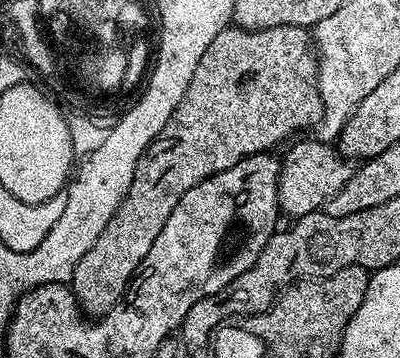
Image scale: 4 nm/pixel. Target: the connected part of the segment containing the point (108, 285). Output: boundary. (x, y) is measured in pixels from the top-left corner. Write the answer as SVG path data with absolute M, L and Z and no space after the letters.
M279 26L265 30L229 28L218 32L218 36L210 40L210 48L202 52L202 60L198 60L194 76L190 76L190 84L178 108L174 108L170 120L138 160L134 180L126 196L120 199L118 212L114 212L106 228L102 228L98 240L94 240L90 252L86 252L74 268L70 285L80 309L89 316L103 316L124 299L136 271L145 265L150 244L158 240L162 224L170 220L174 204L178 204L178 200L182 200L194 184L202 184L202 180L218 172L226 172L226 168L234 168L234 164L246 156L271 151L276 148L272 146L278 145L283 138L291 139L296 136L291 134L299 130L311 131L319 124L323 114L324 105L318 84L318 55L314 49L313 35L305 27Z

